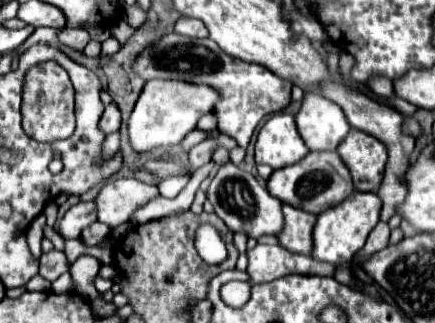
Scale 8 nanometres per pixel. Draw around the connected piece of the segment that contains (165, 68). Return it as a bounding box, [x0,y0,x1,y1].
[133,33,291,149]

